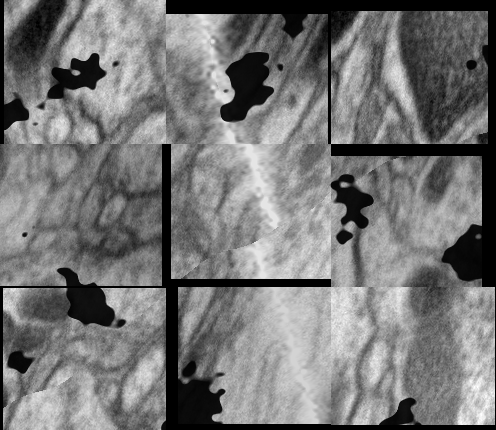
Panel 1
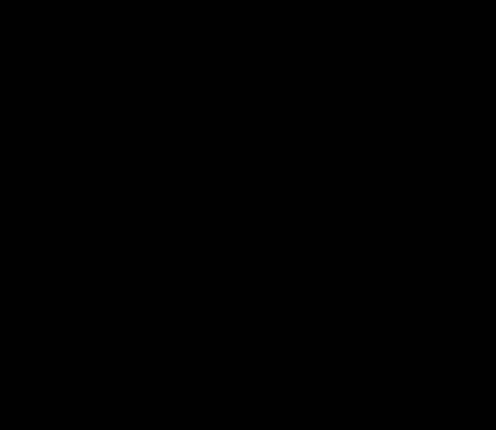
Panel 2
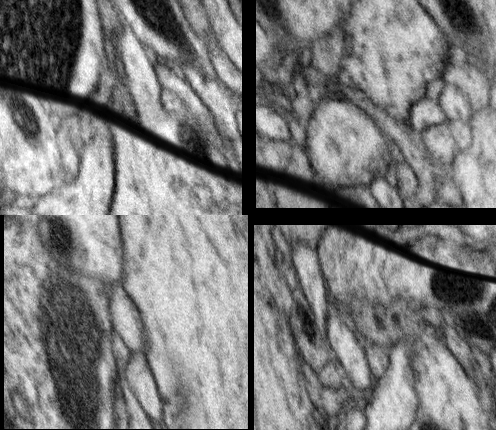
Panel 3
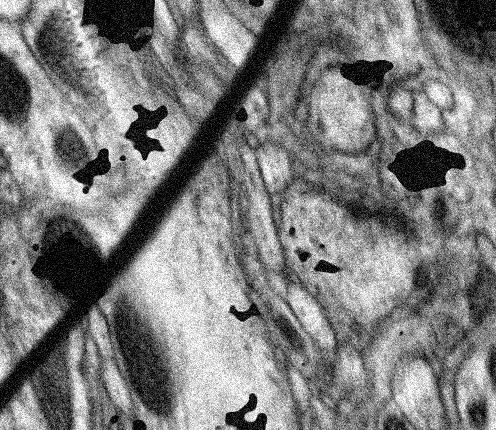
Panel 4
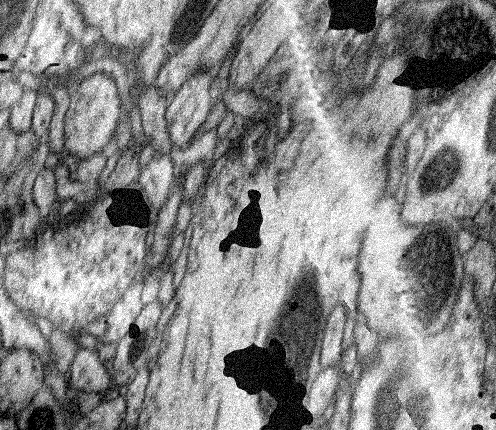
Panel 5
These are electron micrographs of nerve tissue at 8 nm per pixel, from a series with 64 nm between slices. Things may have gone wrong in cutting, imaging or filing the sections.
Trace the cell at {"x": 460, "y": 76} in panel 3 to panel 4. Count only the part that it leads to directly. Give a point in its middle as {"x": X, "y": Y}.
{"x": 450, "y": 144}

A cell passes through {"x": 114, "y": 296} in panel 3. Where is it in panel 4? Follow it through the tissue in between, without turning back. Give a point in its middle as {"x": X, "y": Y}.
{"x": 98, "y": 330}

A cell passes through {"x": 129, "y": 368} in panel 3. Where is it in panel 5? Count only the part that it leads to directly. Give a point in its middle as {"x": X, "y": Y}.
{"x": 324, "y": 386}

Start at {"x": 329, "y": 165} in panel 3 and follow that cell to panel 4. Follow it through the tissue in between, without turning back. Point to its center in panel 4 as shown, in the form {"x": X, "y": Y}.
{"x": 341, "y": 117}

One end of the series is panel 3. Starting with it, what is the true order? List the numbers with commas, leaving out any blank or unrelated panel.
3, 1, 4, 5

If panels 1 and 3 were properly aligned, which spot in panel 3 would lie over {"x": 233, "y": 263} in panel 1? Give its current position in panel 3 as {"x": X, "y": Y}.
{"x": 270, "y": 233}

